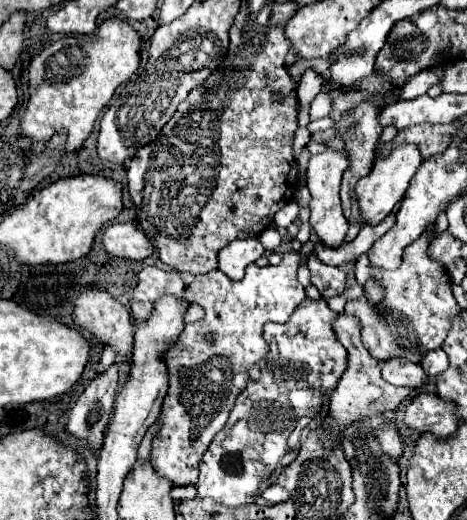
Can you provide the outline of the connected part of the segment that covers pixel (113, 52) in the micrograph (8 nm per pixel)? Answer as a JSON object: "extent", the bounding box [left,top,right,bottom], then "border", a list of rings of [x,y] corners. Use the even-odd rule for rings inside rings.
{"extent":[21,17,141,153],"border":[[[117,17],[103,21],[95,33],[67,35],[49,45],[33,59],[29,69],[29,105],[21,121],[21,133],[31,139],[51,139],[59,129],[67,129],[67,153],[77,151],[89,137],[101,109],[115,89],[135,73],[141,61],[141,37]]]}

